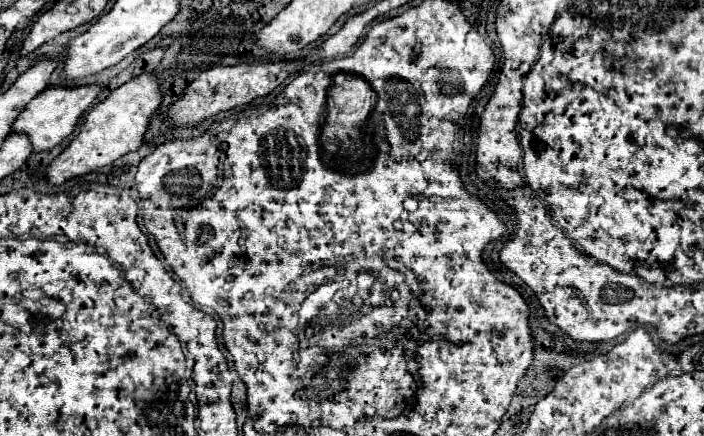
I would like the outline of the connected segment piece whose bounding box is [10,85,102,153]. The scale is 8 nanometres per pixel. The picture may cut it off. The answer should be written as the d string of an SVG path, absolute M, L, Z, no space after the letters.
M82 85L82 87L72 87L72 89L50 87L26 105L26 109L12 123L10 133L26 135L30 139L30 145L32 145L34 153L48 151L48 149L56 147L64 137L68 137L74 131L74 127L78 123L78 117L92 105L92 101L96 99L96 95L100 91L102 91L102 85Z

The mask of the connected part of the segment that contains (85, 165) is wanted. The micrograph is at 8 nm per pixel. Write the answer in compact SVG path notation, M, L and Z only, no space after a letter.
M144 73L120 85L118 89L110 91L110 95L104 101L100 101L86 113L80 133L72 139L72 143L46 167L44 173L46 181L50 185L62 185L72 177L94 173L100 167L114 163L122 155L136 151L142 145L150 117L158 113L160 103L162 103L162 93L158 81L150 73Z

